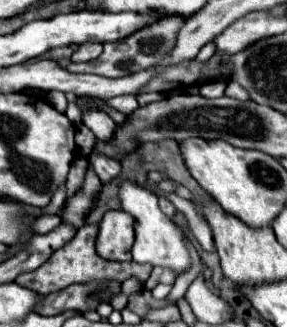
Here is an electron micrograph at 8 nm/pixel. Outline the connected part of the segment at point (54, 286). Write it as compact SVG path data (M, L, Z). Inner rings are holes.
M84 224L76 236L62 246L60 250L56 250L40 268L24 272L16 278L16 284L26 286L38 294L50 294L50 292L58 292L70 284L88 284L88 282L108 282L108 280L116 280L116 282L124 282L126 278L136 278L138 282L146 282L152 266L148 264L138 264L138 262L108 262L104 258L100 258L94 250L94 240L96 240L96 226L94 224Z

